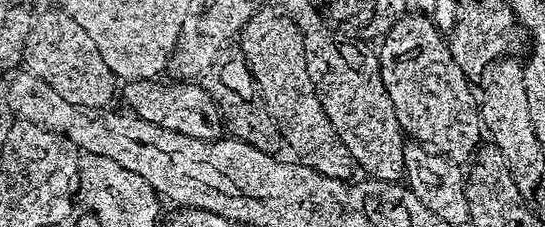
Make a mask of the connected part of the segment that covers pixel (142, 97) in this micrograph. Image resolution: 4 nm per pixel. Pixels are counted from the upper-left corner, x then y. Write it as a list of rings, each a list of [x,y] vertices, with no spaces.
[[[162,80],[128,81],[122,86],[121,101],[128,105],[134,116],[165,127],[165,131],[177,131],[177,135],[189,135],[189,139],[218,141],[224,136],[224,124],[208,90],[199,83],[170,83],[162,85]]]

